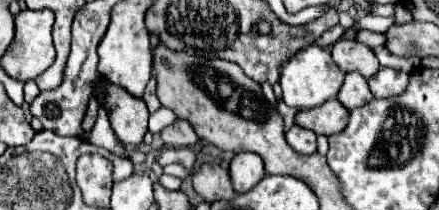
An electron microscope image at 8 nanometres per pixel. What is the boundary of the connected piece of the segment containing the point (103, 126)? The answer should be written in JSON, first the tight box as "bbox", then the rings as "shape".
{"bbox":[83,106,127,156],"shape":[[[103,106],[99,108],[99,118],[97,118],[97,122],[95,122],[93,130],[91,130],[91,132],[87,132],[87,134],[83,134],[83,138],[85,138],[87,142],[95,144],[95,146],[107,148],[109,152],[115,152],[115,154],[119,154],[119,156],[127,156],[127,154],[125,154],[125,152],[127,152],[127,150],[125,150],[125,146],[117,140],[115,132],[113,132],[113,130],[111,130],[111,126],[109,126],[107,112],[103,110]]]}

